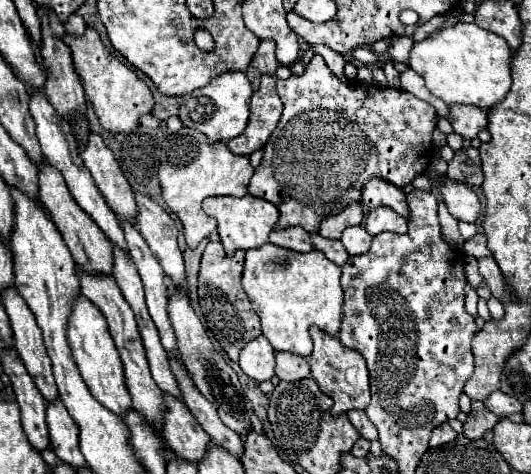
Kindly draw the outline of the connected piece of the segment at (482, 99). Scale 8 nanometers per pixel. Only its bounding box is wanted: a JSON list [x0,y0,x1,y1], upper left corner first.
[409,22,513,110]

